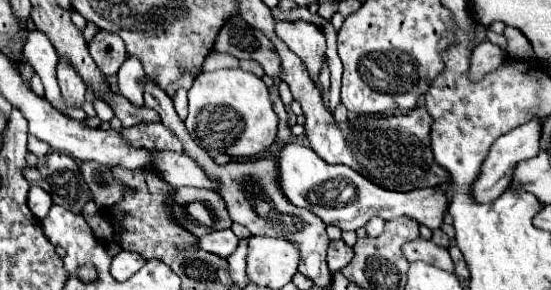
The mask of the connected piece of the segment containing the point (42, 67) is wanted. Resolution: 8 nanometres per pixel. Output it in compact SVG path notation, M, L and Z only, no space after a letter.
M32 30L28 34L28 40L24 44L24 58L34 66L36 74L42 78L44 88L46 88L46 100L60 110L64 116L74 118L74 120L86 120L86 114L82 108L74 108L74 106L66 106L62 102L58 84L56 84L56 64L58 64L58 54L52 46L52 42L40 32L40 30Z

